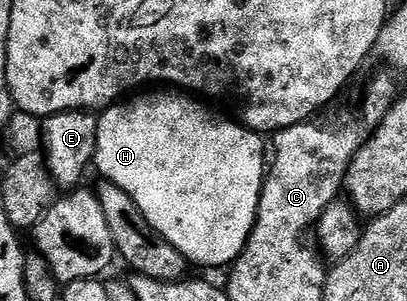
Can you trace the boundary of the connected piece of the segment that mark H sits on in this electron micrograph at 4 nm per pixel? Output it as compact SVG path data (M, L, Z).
M150 92L139 93L129 100L119 101L117 104L105 107L105 109L101 111L98 120L98 147L94 153L93 165L95 167L98 166L99 172L102 173L101 177L105 179L105 181L116 184L124 192L128 192L128 196L132 196L136 208L140 208L140 212L144 216L144 220L148 220L148 224L152 224L152 228L156 233L160 236L164 236L164 240L168 240L168 244L172 244L172 248L176 248L176 252L180 252L186 257L187 263L194 265L195 262L198 266L229 267L242 255L242 249L245 248L246 241L250 239L250 233L252 232L254 221L258 215L258 205L260 204L260 196L262 195L262 184L268 173L267 143L266 146L262 143L263 135L261 133L246 129L241 122L235 120L233 117L230 117L230 119L225 118L222 114L217 114L217 112L213 110L213 108L215 109L213 105L199 100L189 93L146 93Z

